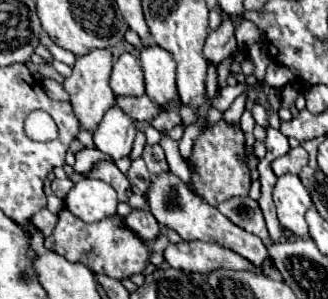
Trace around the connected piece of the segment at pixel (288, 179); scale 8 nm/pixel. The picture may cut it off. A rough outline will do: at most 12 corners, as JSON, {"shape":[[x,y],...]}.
{"shape":[[279,176],[273,200],[281,226],[307,236],[311,206],[299,176]]}

